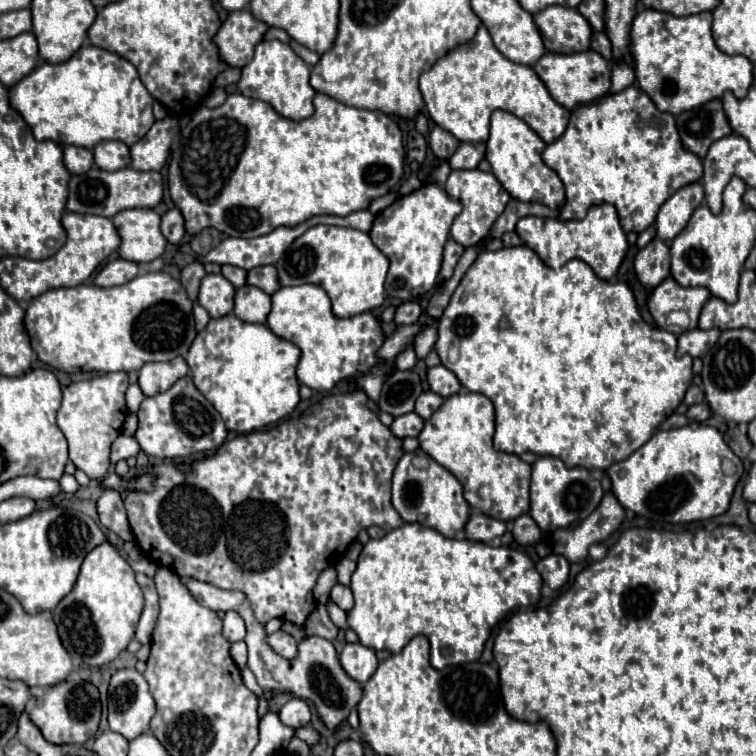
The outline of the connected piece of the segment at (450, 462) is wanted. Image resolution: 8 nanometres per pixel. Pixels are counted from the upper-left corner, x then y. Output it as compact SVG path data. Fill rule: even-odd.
M458 392L452 394L444 400L444 404L426 420L418 440L420 448L434 458L440 466L450 470L458 482L464 488L464 498L470 504L470 508L480 510L482 514L496 518L496 520L514 520L522 514L528 514L528 488L530 488L530 474L532 466L520 460L516 454L506 454L506 452L496 452L492 446L492 436L494 436L494 406L484 394L474 394L474 392Z

